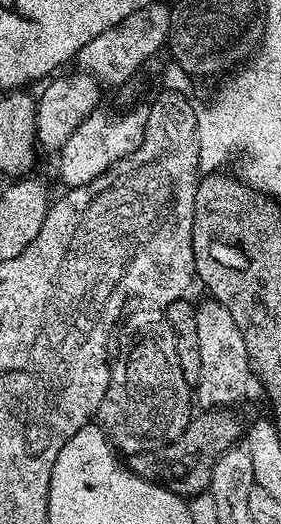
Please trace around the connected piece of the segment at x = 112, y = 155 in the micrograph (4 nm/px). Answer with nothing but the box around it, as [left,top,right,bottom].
[59,106,148,188]

